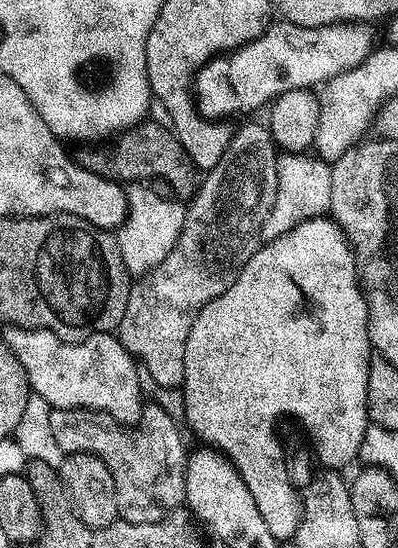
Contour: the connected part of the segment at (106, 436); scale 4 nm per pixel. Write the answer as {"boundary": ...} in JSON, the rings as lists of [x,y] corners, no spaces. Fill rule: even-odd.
{"boundary":[[[157,404],[143,405],[141,416],[133,424],[120,423],[102,410],[53,409],[51,412],[52,437],[64,454],[91,454],[104,460],[108,472],[112,472],[112,480],[116,480],[119,507],[123,511],[135,510],[138,516],[169,512],[186,501],[188,449],[182,443],[178,425]]]}

